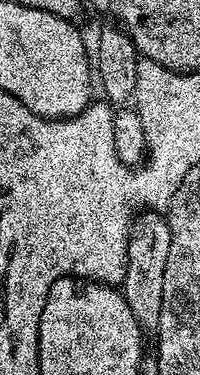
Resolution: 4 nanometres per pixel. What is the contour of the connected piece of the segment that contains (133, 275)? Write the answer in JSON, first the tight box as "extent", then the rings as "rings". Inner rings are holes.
{"extent":[123,211,171,330],"rings":[[[151,211],[136,218],[129,240],[129,262],[123,282],[125,299],[142,330],[156,330],[163,308],[163,275],[171,251],[171,231],[160,212]]]}

